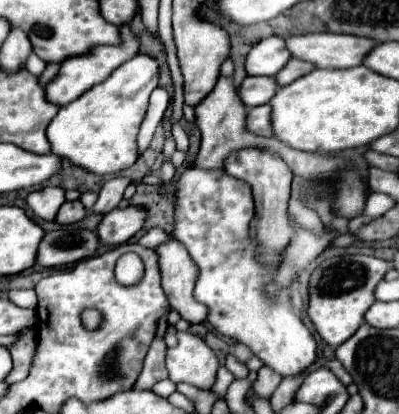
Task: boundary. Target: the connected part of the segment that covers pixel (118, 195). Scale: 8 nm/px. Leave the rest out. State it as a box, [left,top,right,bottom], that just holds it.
[92,175,132,215]

